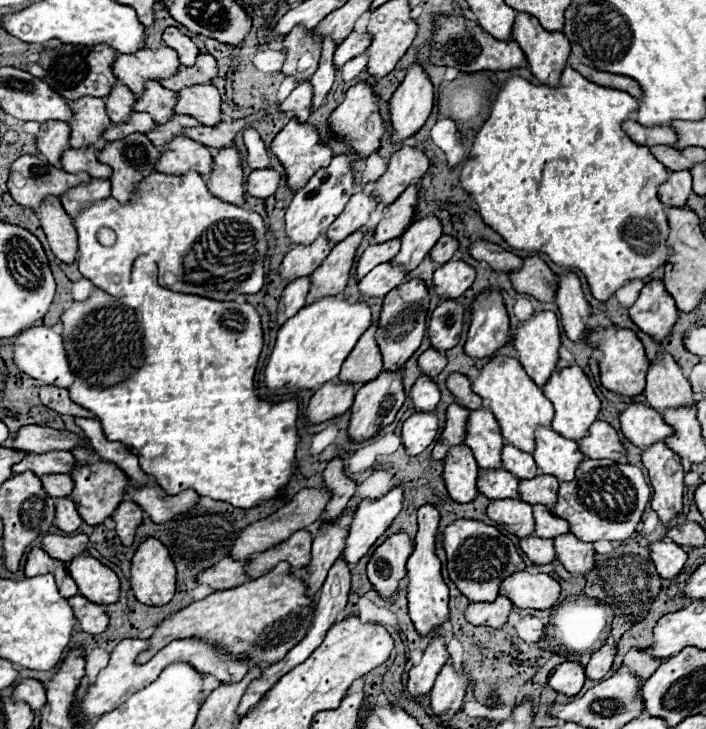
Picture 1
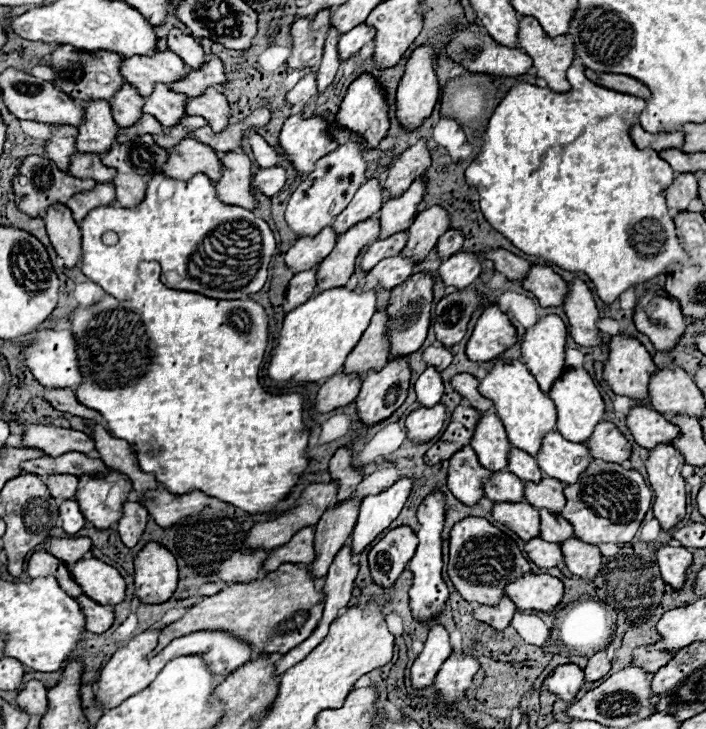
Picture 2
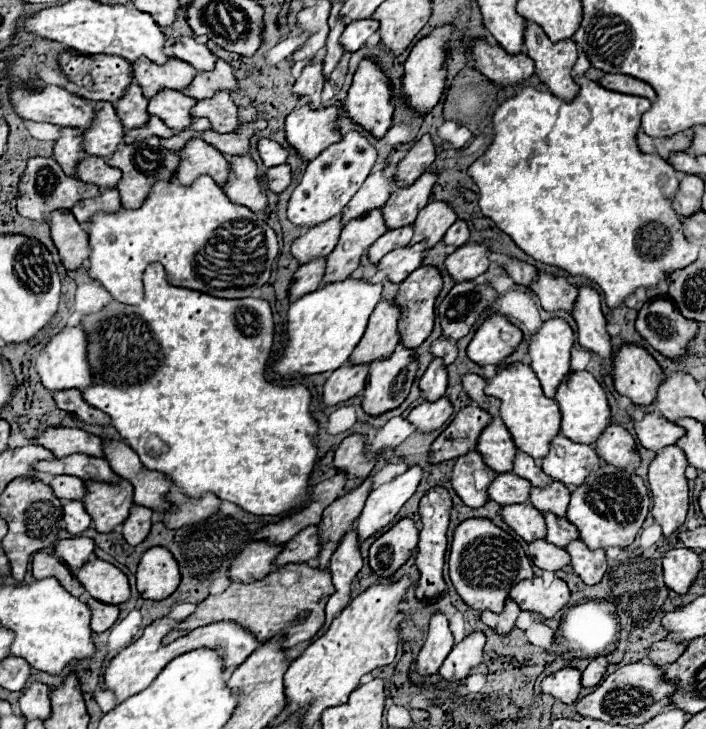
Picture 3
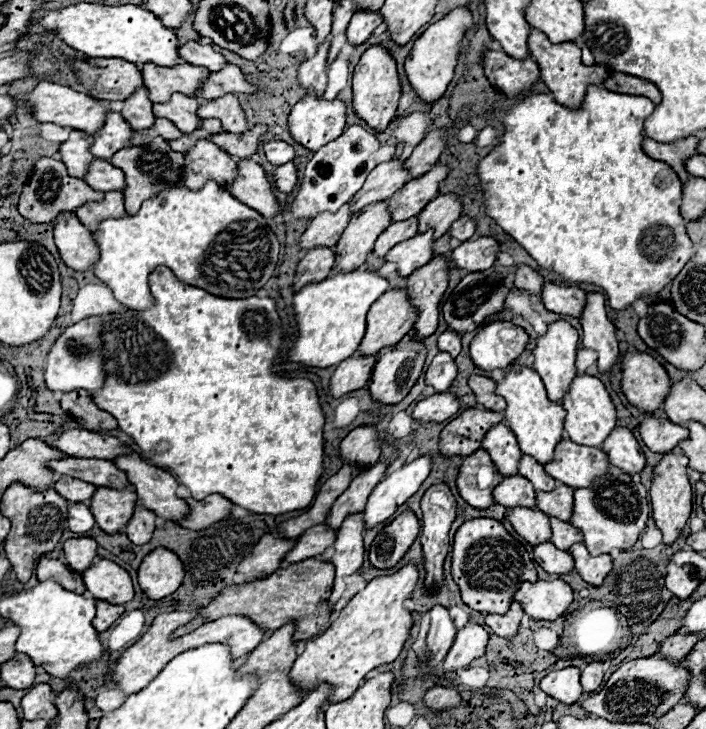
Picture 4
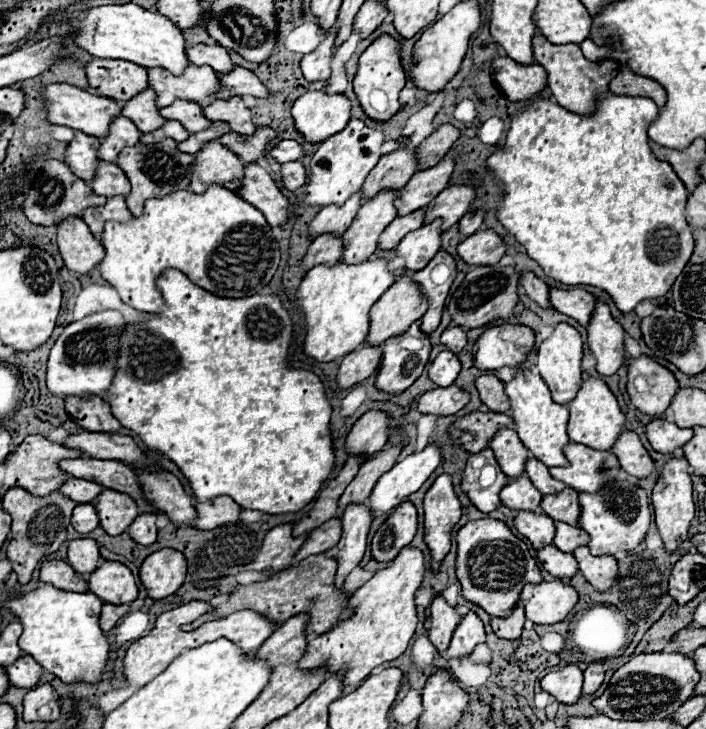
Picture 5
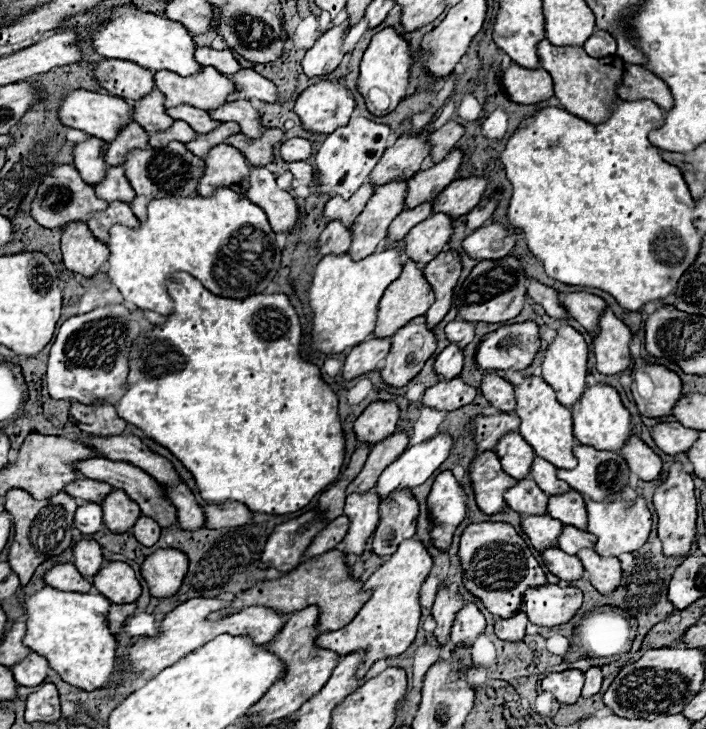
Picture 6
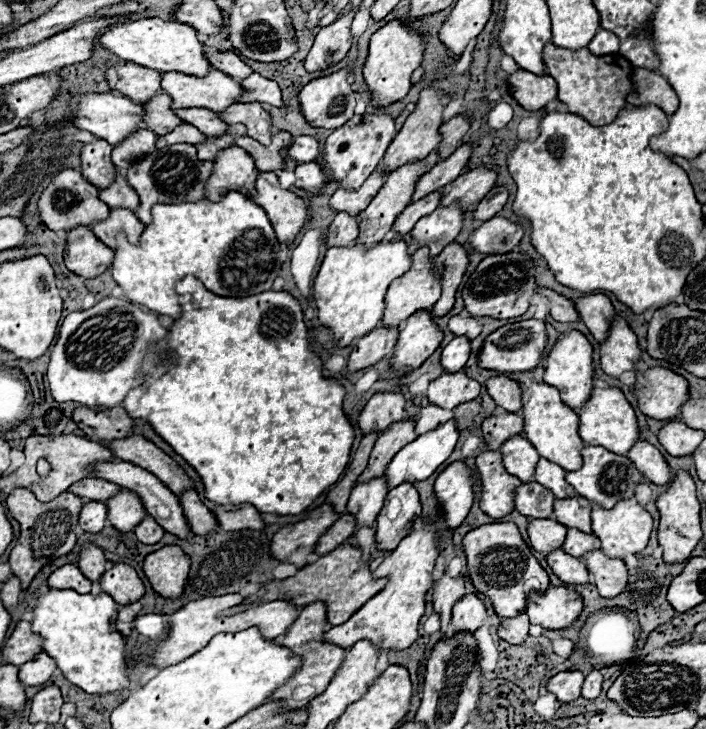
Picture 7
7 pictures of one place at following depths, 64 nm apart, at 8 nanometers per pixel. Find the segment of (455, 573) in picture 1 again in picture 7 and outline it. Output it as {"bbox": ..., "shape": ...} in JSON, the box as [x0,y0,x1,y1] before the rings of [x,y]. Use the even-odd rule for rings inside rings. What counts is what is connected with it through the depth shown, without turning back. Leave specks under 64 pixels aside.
{"bbox":[462,522,550,618],"shape":[[[496,522],[496,524],[478,526],[464,536],[462,544],[468,556],[468,576],[474,588],[490,598],[500,618],[514,618],[522,614],[526,610],[526,602],[532,592],[544,594],[550,588],[548,572],[532,556],[516,524]]]}

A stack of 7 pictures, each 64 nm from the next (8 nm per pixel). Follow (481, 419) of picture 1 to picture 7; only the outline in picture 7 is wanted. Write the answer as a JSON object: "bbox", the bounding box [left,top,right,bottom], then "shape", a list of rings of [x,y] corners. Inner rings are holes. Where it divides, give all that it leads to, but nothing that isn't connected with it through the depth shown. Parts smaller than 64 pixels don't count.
{"bbox":[500,436,540,482],"shape":[[[512,436],[502,444],[500,452],[504,454],[504,466],[510,474],[518,476],[522,482],[532,480],[532,468],[536,468],[536,460],[540,460],[540,454],[526,438]]]}

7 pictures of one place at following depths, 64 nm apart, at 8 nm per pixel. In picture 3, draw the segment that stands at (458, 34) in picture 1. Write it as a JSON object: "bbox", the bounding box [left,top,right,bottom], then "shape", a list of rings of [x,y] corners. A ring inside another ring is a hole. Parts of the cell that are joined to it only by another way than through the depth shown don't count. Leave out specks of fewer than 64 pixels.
{"bbox":[472,40,534,86],"shape":[[[484,40],[472,42],[474,68],[498,86],[512,86],[528,80],[534,74],[534,60],[526,54],[508,54],[500,46],[490,46]]]}

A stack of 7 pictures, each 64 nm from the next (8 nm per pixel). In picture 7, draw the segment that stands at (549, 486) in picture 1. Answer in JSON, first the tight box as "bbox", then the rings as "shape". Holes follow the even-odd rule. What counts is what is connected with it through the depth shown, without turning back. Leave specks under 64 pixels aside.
{"bbox":[554,496,592,534],"shape":[[[582,496],[568,498],[568,500],[556,500],[554,518],[568,528],[578,528],[586,534],[592,532],[592,506]]]}

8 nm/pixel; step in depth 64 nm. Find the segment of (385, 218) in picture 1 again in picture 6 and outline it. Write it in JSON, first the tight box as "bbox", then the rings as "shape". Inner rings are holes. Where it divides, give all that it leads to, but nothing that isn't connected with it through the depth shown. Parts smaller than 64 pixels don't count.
{"bbox":[404,150,464,208],"shape":[[[454,150],[442,162],[428,170],[418,170],[408,182],[408,196],[404,208],[414,208],[426,200],[436,198],[452,180],[456,180],[464,152]]]}

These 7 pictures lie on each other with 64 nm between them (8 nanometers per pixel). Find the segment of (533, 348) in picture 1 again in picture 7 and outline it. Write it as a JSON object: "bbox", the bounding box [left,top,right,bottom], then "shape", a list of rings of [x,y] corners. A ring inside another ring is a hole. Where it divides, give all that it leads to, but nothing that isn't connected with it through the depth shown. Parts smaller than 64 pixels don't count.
{"bbox":[544,330,594,408],"shape":[[[576,330],[566,332],[564,338],[554,346],[554,350],[548,356],[548,364],[546,364],[546,374],[544,380],[546,384],[554,386],[560,390],[562,400],[570,406],[570,408],[580,408],[588,402],[590,394],[592,394],[592,380],[594,380],[594,348],[588,342],[588,338]]]}

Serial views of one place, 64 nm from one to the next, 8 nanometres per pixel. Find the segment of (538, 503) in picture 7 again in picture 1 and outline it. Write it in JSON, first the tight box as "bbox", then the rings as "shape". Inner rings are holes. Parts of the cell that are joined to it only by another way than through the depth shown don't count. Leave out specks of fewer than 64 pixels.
{"bbox":[478,468,518,500],"shape":[[[504,468],[496,470],[482,470],[478,476],[478,490],[490,500],[504,500],[512,498],[518,500],[518,478]]]}

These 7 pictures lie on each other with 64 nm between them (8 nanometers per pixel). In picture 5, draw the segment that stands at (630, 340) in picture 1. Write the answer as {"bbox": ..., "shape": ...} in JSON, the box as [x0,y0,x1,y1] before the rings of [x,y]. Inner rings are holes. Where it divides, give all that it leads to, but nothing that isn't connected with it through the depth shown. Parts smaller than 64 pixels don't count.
{"bbox":[628,356,678,416],"shape":[[[638,356],[638,358],[630,358],[628,360],[628,394],[632,404],[648,414],[648,416],[660,416],[668,410],[672,398],[678,392],[678,380],[674,378],[674,374],[660,366],[658,362],[650,360],[648,356]],[[642,374],[646,376],[648,384],[650,384],[650,392],[648,394],[638,394],[634,388],[634,378]]]}

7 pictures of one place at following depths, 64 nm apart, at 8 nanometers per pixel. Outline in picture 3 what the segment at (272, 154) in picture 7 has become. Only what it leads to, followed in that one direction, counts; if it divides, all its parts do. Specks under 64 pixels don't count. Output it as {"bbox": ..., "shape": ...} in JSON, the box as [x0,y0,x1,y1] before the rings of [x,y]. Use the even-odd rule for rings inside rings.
{"bbox":[202,118,266,156],"shape":[[[256,118],[244,126],[240,126],[236,132],[230,134],[218,134],[214,130],[208,130],[202,134],[202,138],[212,144],[214,148],[218,148],[222,154],[228,156],[246,156],[250,152],[252,146],[252,138],[266,128],[266,120],[264,118]]]}

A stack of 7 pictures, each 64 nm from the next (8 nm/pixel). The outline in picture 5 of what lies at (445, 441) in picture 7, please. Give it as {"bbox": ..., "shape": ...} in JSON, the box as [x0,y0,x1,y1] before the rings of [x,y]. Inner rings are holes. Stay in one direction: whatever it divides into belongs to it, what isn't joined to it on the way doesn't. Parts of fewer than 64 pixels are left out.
{"bbox":[370,444,442,518],"shape":[[[428,444],[424,450],[408,454],[404,460],[400,460],[388,472],[384,472],[370,494],[374,518],[388,514],[406,496],[416,492],[438,468],[440,462],[442,462],[440,446]]]}

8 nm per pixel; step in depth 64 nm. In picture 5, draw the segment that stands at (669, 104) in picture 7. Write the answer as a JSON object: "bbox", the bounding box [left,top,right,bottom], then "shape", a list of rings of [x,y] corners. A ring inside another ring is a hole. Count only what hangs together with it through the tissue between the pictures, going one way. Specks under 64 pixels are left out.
{"bbox":[610,66,666,108],"shape":[[[628,66],[620,70],[620,74],[610,82],[610,92],[618,96],[640,96],[640,98],[652,98],[660,108],[666,104],[664,88],[654,82],[652,78],[640,76],[632,72]]]}

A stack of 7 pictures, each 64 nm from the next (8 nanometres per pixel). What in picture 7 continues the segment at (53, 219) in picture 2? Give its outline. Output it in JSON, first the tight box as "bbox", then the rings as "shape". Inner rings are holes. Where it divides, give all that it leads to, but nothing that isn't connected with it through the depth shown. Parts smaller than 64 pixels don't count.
{"bbox":[64,226,114,278],"shape":[[[86,226],[72,228],[66,242],[68,246],[64,252],[64,262],[68,270],[76,272],[78,276],[98,278],[112,266],[114,250],[96,240],[96,236],[92,236],[92,230]]]}

